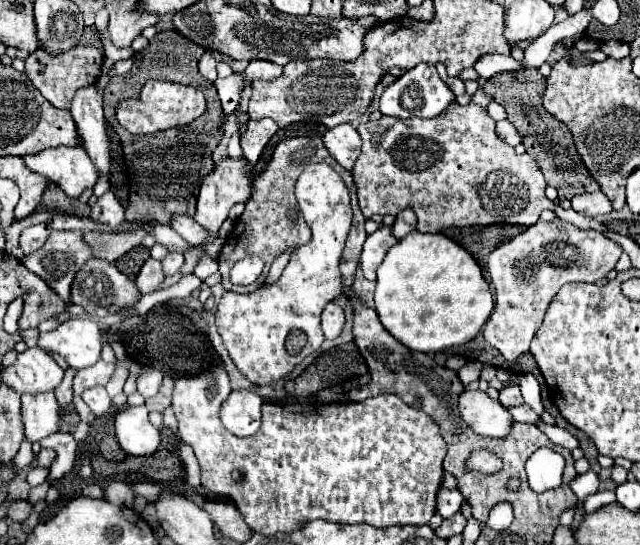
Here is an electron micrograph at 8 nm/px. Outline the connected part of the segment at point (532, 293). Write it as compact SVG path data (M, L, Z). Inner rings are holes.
M558 217L550 223L538 221L536 225L528 227L524 233L516 235L514 239L506 241L504 245L496 247L488 255L488 273L490 273L490 281L494 285L496 299L494 299L494 311L482 327L484 339L492 347L496 347L506 361L516 361L522 353L528 351L530 341L532 341L534 333L538 331L538 327L542 325L544 313L546 313L550 301L554 299L554 295L558 293L558 289L572 281L594 283L598 279L604 279L616 267L620 255L622 255L622 247L618 243L614 243L612 239L604 237L598 231L582 231Z

